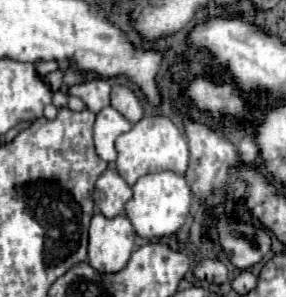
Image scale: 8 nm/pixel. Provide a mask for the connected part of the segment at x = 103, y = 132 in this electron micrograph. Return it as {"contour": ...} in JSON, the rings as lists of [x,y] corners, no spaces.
{"contour":[[[104,107],[96,115],[96,123],[94,123],[94,143],[96,143],[96,151],[100,159],[108,163],[116,161],[114,141],[118,135],[130,129],[132,129],[132,123],[126,117],[122,117],[114,107]]]}

